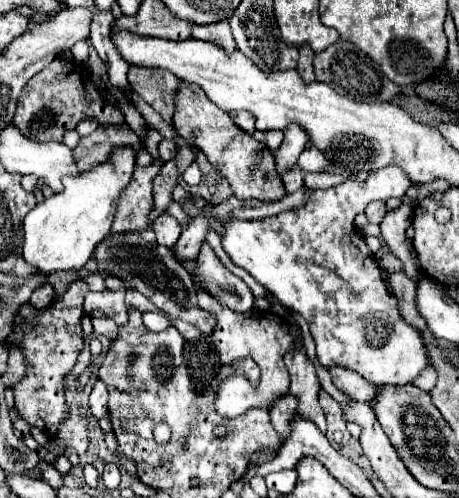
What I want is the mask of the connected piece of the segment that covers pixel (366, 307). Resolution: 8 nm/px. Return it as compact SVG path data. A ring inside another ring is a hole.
M390 165L390 167L384 167L382 171L374 171L364 183L354 181L354 179L346 179L344 183L340 183L340 185L336 185L336 187L330 187L330 189L324 189L324 191L322 191L322 189L316 189L316 191L310 195L308 203L306 203L304 207L296 209L296 211L286 211L286 213L282 213L282 215L266 217L266 219L256 219L256 221L244 221L244 219L232 219L232 221L230 221L230 219L226 219L226 223L222 223L222 247L224 247L224 251L228 253L228 257L232 259L232 263L238 265L238 267L242 267L242 269L246 269L246 271L248 271L262 287L266 287L282 305L286 305L286 307L292 309L292 311L298 311L298 313L308 321L310 333L312 333L314 343L316 343L316 355L318 355L318 361L322 363L322 367L330 369L330 367L340 365L340 367L346 367L346 369L354 369L354 371L360 373L366 381L376 383L376 385L406 385L406 383L412 383L412 381L420 375L420 371L430 363L430 359L428 359L428 355L426 355L426 345L424 345L424 339L422 339L420 331L418 331L414 325L410 325L410 323L406 323L406 321L402 319L402 315L400 315L400 311L398 311L398 301L396 301L394 295L386 289L386 283L384 283L384 279L382 279L382 271L380 271L380 267L378 267L374 255L372 255L370 249L366 247L366 241L364 241L364 237L358 233L358 229L354 229L354 217L356 217L358 213L362 213L362 211L366 209L366 205L372 203L372 201L386 201L386 199L390 199L390 197L402 197L402 195L408 191L410 185L412 185L412 183L410 183L410 179L406 179L406 173L404 173L400 167Z

